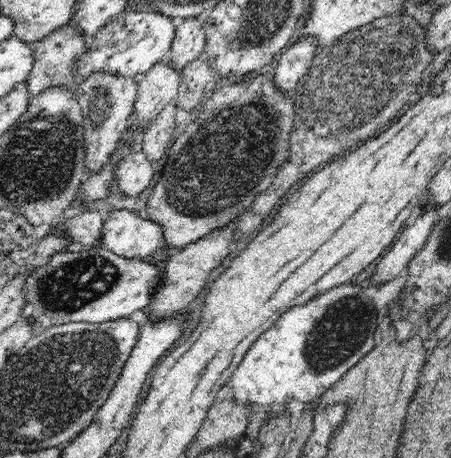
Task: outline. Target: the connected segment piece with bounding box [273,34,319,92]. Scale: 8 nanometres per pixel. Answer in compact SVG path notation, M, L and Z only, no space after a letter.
M304 34L288 49L283 49L278 58L279 64L273 74L274 83L284 91L290 92L302 76L312 68L312 60L318 52L318 39L314 35Z

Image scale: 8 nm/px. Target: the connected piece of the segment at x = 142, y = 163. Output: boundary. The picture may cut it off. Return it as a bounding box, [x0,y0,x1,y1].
[114,148,154,195]

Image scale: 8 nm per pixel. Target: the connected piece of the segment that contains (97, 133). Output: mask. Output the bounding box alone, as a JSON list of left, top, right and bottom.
[75,71,138,171]

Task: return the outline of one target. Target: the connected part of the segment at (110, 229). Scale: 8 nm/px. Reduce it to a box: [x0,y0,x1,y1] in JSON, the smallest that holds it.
[99,210,164,259]

